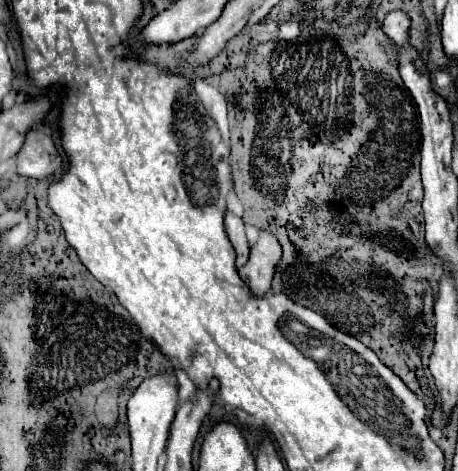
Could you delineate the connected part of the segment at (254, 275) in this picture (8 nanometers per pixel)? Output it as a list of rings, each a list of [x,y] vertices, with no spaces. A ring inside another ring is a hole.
[[[260,230],[256,244],[250,248],[248,262],[242,268],[238,268],[240,278],[250,286],[252,294],[262,296],[270,290],[280,258],[282,258],[282,246],[278,238],[268,230]]]

